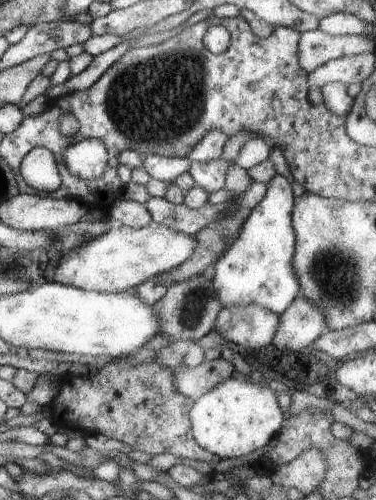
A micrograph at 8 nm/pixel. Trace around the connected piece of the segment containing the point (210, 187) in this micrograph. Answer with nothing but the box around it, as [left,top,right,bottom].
[187,158,229,194]

